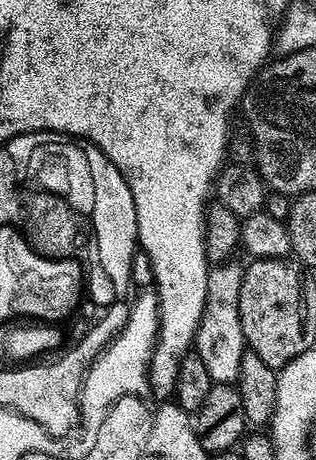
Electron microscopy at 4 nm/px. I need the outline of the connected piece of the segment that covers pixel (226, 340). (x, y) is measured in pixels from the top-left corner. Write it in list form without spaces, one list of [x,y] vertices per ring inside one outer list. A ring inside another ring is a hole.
[[[238,263],[215,265],[211,268],[204,315],[200,319],[198,334],[195,335],[192,346],[204,367],[208,367],[208,375],[212,375],[214,382],[220,385],[237,382],[241,357],[247,351],[244,331],[240,327],[240,283],[243,272],[243,266],[238,266]]]

